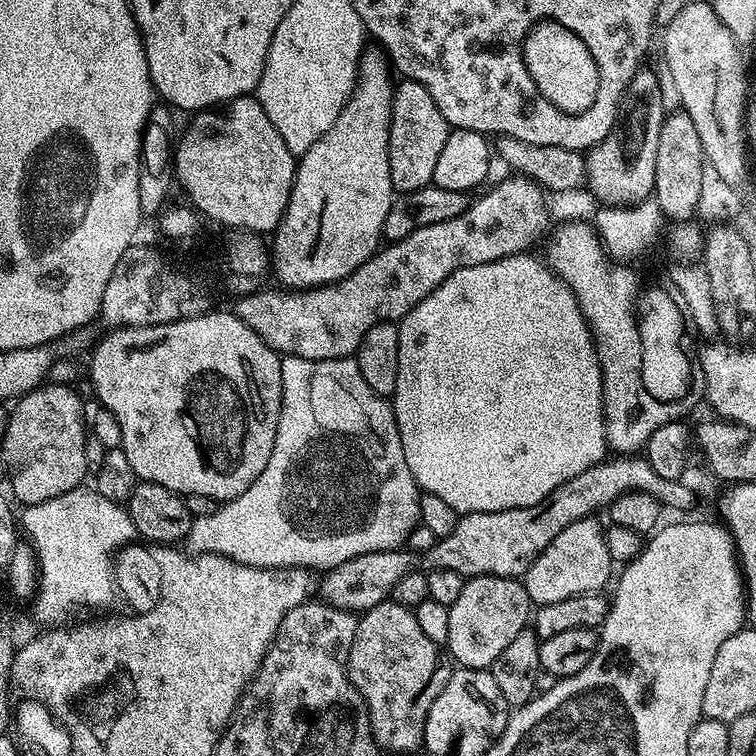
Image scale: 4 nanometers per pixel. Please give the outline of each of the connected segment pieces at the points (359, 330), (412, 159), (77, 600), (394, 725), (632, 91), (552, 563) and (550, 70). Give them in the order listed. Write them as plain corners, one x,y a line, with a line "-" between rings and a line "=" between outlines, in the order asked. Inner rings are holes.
508,174
501,184
496,184
485,196
471,201
468,209
458,218
446,222
434,222
434,226
422,226
401,240
393,240
381,247
365,264
358,266
345,280
337,284
323,284
321,288
303,290
276,290
280,292
262,292
252,290
241,295
234,305
236,317
250,326
266,346
284,356
297,356
307,360
342,360
355,357
358,346
370,330
370,326
398,322
422,298
426,298
454,270
466,266
482,266
486,262
498,262
507,256
519,256
532,250
536,243
545,239
548,228
548,204
544,201
545,189
528,176
=
407,78
395,85
388,131
388,161
392,187
397,193
413,192
432,184
434,166
438,162
438,154
442,154
442,146
446,146
449,131
450,125
446,118
442,118
438,106
434,106
434,98
430,98
430,90
426,90
426,86
=
81,486
73,492
50,498
41,504
29,504
23,509
22,532
29,536
30,547
36,553
38,565
38,587
31,601
32,612
40,626
56,626
71,614
75,608
104,608
112,600
114,592
114,557
125,544
137,539
136,527
128,516
127,507
102,498
94,490
87,492
=
392,599
383,600
378,606
368,609
359,617
352,643
346,649
346,667
350,682
362,694
368,707
368,717
374,738
389,753
412,752
424,742
426,718
434,698
442,694
446,682
452,677
453,669
440,664
441,649
418,627
418,618
413,609
396,604
=
647,70
636,72
620,102
616,125
603,142
587,149
584,162
588,171
586,188
601,200
601,205
638,204
653,195
659,134
666,117
666,101
661,88
654,73
=
589,518
566,526
566,530
562,530
562,534
558,534
558,538
554,538
554,542
550,542
542,554
538,554
522,577
524,589
533,605
562,602
583,592
600,592
603,584
613,579
614,565
604,537
606,528
598,521
=
544,26
538,32
534,32
534,36
528,42
528,50
526,50
528,64
548,98
552,98
562,108
572,110
576,116
594,118
586,106
598,94
596,72
594,72
598,60
580,42
582,40
576,34
568,34
556,26

